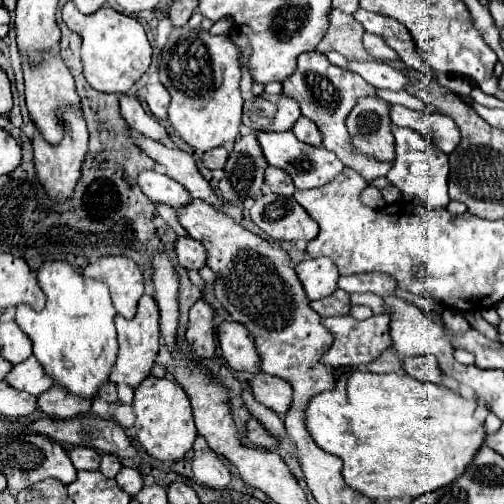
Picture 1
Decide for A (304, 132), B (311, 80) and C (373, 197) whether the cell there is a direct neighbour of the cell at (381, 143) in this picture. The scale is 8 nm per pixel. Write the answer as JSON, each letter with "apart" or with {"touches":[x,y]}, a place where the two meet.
{"A":"apart","B":{"touches":[351,138]},"C":"apart"}

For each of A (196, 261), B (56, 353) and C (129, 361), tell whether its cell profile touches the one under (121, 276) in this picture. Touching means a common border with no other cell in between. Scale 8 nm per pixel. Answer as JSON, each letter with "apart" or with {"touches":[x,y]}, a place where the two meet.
{"A":"apart","B":{"touches":[107,287]},"C":{"touches":[135,312]}}

